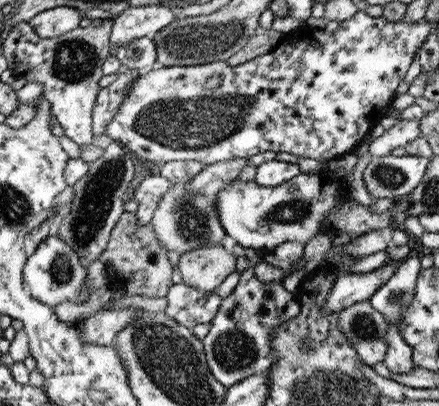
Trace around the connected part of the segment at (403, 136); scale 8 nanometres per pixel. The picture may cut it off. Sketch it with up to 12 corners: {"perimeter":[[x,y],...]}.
{"perimeter":[[400,119],[368,144],[372,157],[387,156],[420,135],[418,119]]}

